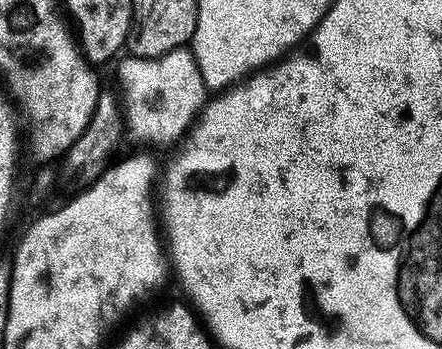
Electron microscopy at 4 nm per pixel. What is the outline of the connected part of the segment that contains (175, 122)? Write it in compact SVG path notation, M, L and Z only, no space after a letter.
M185 47L162 56L128 55L125 58L118 67L118 93L125 138L152 143L177 142L193 124L208 95L195 54Z

